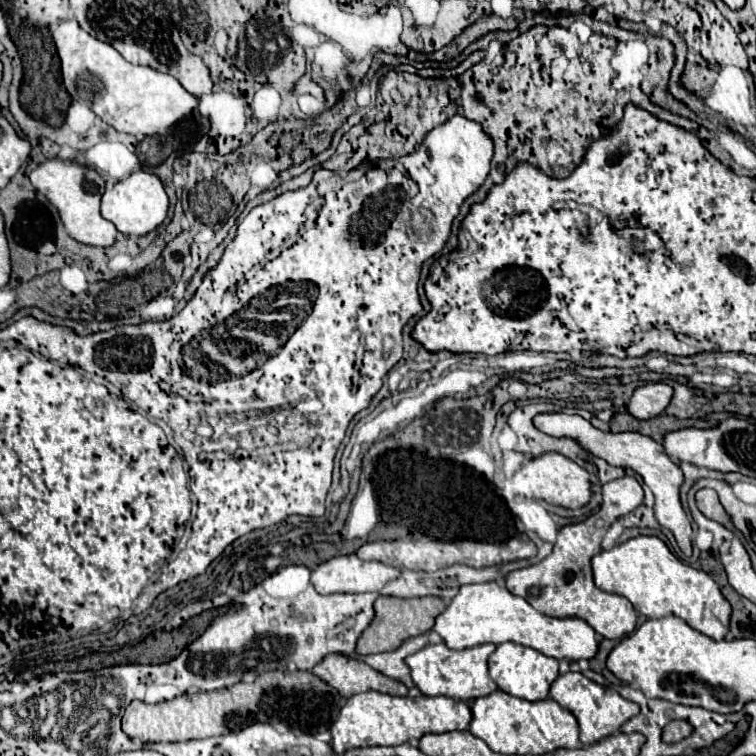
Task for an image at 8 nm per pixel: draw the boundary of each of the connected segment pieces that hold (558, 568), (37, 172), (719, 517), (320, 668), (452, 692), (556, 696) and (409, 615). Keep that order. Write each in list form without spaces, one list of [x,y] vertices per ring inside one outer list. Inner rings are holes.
[[[620,477],[606,485],[602,485],[602,505],[598,513],[590,515],[586,521],[564,525],[558,531],[558,539],[554,543],[552,553],[542,559],[540,563],[534,563],[530,567],[512,571],[506,575],[506,589],[512,595],[518,595],[526,599],[536,611],[550,615],[550,617],[578,617],[584,619],[598,635],[606,639],[620,639],[634,631],[636,627],[636,611],[632,603],[614,593],[606,593],[596,589],[592,581],[592,569],[590,559],[602,551],[600,543],[608,527],[622,515],[634,511],[644,499],[642,487],[634,477]]]
[[[50,159],[46,163],[40,163],[30,173],[30,181],[38,193],[42,193],[46,199],[50,199],[50,203],[54,203],[72,239],[84,245],[94,245],[94,247],[110,247],[116,241],[116,235],[118,235],[116,227],[110,221],[102,219],[100,215],[100,197],[104,193],[104,181],[96,171],[80,163]]]
[[[700,489],[696,493],[696,505],[698,509],[708,517],[708,519],[714,519],[718,523],[722,523],[724,527],[730,527],[734,529],[734,525],[730,523],[730,517],[726,515],[722,503],[718,501],[718,493],[714,489]]]
[[[328,655],[312,669],[312,673],[334,687],[342,697],[352,697],[364,691],[384,691],[388,695],[404,697],[408,691],[402,683],[374,671],[370,665],[342,655]]]
[[[446,643],[438,645],[426,645],[418,653],[412,653],[406,657],[406,665],[410,667],[412,681],[414,685],[424,693],[424,695],[446,695],[452,699],[468,701],[468,699],[478,699],[484,697],[492,691],[496,691],[496,683],[488,675],[488,655],[496,647],[492,643],[468,647],[462,651],[452,651],[446,647]]]
[[[564,673],[560,675],[552,687],[550,687],[550,697],[554,701],[558,701],[564,709],[568,709],[578,725],[580,725],[580,741],[584,745],[590,745],[590,743],[596,743],[616,731],[620,731],[620,727],[634,715],[638,715],[640,707],[632,701],[626,701],[620,693],[616,693],[612,687],[602,687],[590,679],[586,679],[582,673]]]
[[[380,595],[374,603],[374,619],[372,623],[364,629],[356,643],[356,653],[358,655],[368,655],[368,653],[382,653],[382,651],[392,651],[400,647],[402,641],[422,635],[432,629],[436,615],[440,615],[446,609],[444,601],[440,597],[420,597],[420,599],[398,599],[398,597],[384,597]]]

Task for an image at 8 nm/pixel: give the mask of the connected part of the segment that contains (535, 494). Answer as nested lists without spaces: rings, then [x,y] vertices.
[[[544,453],[540,457],[534,457],[530,463],[524,463],[516,471],[512,485],[514,485],[516,493],[520,493],[526,499],[542,499],[550,505],[562,505],[568,509],[584,507],[592,495],[588,471],[582,469],[572,459],[568,459],[566,455],[560,455],[560,453]]]

